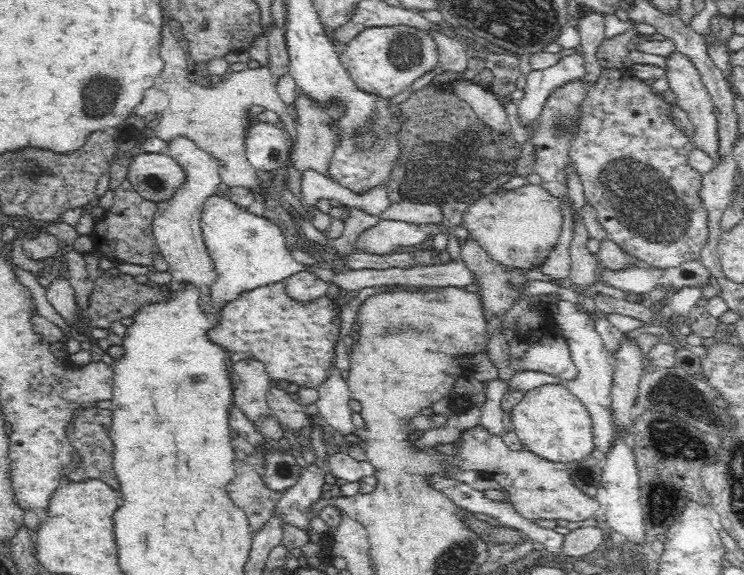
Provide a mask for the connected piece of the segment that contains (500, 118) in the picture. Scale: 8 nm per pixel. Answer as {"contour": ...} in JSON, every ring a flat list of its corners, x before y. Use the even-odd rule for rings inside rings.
{"contour":[[454,79,449,84,454,93,470,104,477,118,482,120,486,126,500,134,511,133,508,115,495,93,468,80]]}

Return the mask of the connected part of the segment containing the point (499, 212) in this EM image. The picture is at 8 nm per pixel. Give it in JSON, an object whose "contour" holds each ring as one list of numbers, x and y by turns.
{"contour":[[527,183,515,189,497,190,468,204,461,226,478,241,492,260,505,266,534,270,542,267,546,254,558,242,562,230,561,199,541,185]]}

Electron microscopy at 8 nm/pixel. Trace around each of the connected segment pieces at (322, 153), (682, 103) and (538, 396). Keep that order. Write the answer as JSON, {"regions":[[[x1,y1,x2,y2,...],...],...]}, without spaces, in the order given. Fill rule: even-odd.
{"regions":[[[298,96,294,105,298,124,289,163,299,171,302,168,313,168,327,175,326,160,330,156,334,134,330,120,338,116,338,107,322,110,322,107,315,106,303,96]],[[673,53,667,57,666,78,669,82,669,87,676,94,676,105,686,113,688,121,691,122,691,132,689,138,693,144,693,148,699,148,702,152,706,152,714,162,721,159,720,145,717,133,717,118,714,113,715,106,710,100,710,93,706,91,704,83,698,77,699,72,696,71,690,59,679,56]],[[540,384,510,408,510,422,527,450,549,462,582,461,592,456,590,422,580,400,562,384]]]}

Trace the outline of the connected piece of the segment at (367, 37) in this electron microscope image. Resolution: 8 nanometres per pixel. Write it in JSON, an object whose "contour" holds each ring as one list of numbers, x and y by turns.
{"contour":[[406,25,364,28,338,48,342,66,355,85,364,92,394,97,408,89,419,77,440,65,436,43,423,31]]}

